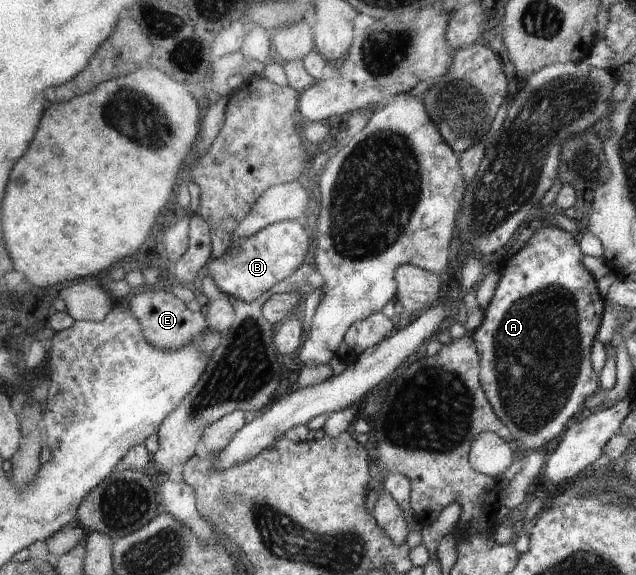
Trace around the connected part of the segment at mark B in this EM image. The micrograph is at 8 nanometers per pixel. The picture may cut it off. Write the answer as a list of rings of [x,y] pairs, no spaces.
[[[287,220],[277,222],[261,230],[259,234],[241,240],[231,246],[231,252],[226,252],[221,258],[214,258],[207,266],[217,286],[227,292],[229,297],[239,298],[252,303],[259,300],[263,292],[293,276],[303,264],[307,250],[312,242],[310,229],[303,220]]]

